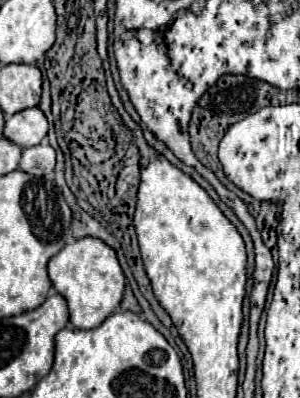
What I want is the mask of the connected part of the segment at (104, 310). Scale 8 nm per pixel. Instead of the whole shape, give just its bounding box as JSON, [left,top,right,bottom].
[49,238,125,330]

